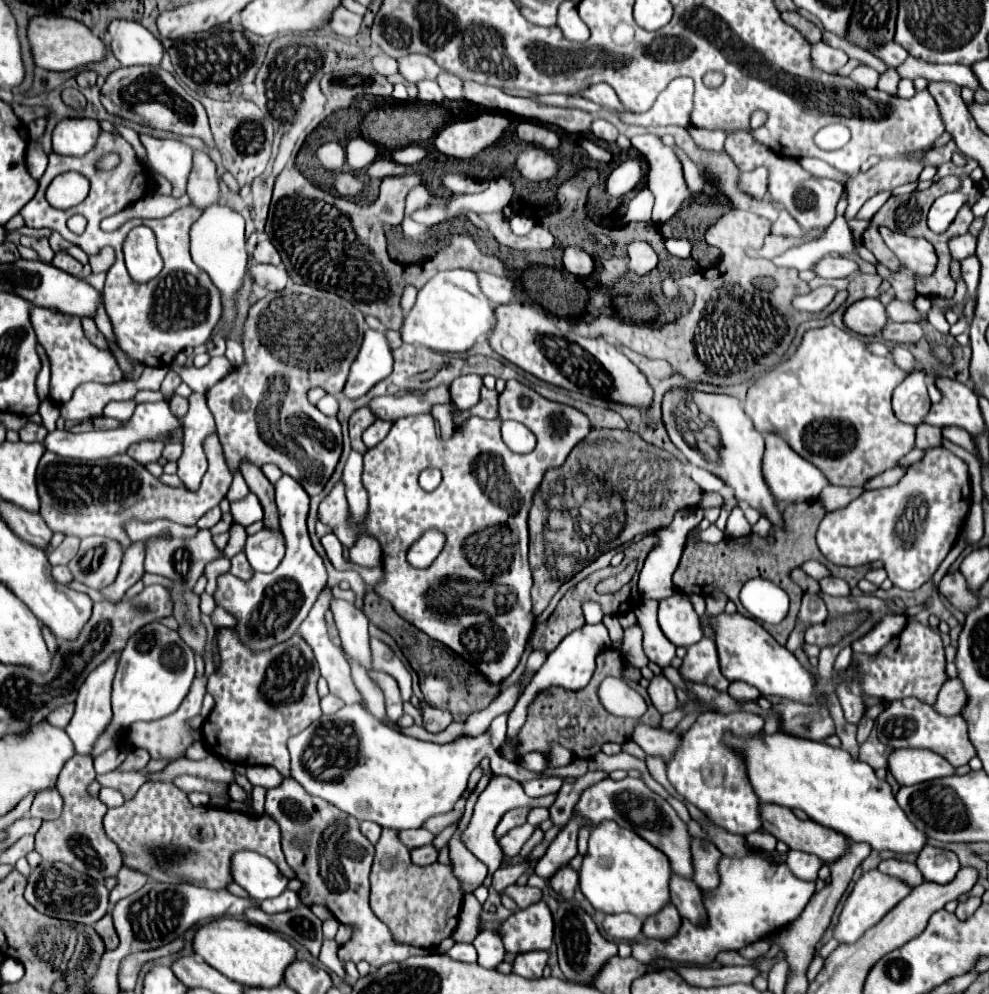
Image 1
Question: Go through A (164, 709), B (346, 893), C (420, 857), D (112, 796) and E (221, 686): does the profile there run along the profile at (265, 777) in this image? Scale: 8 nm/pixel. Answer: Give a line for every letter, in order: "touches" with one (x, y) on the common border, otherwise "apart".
A: apart
B: touches (276, 786)
C: apart
D: apart
E: touches (269, 766)

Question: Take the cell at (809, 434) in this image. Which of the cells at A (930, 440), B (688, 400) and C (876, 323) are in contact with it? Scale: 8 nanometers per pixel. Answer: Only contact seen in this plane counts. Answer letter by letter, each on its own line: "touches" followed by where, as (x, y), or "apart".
A: touches (914, 436)
B: touches (753, 424)
C: touches (858, 335)

